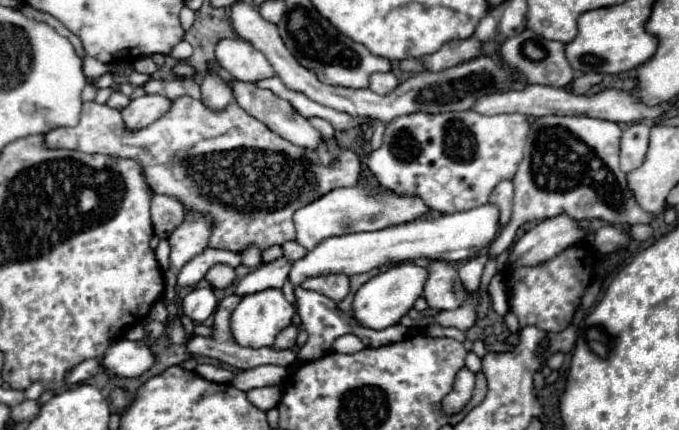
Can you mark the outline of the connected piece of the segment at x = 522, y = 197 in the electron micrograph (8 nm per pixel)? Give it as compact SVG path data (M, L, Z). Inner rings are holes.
M540 116L530 124L528 140L524 148L524 158L514 174L514 214L512 220L502 226L498 238L488 248L488 258L498 258L506 252L516 236L516 230L528 220L546 220L558 214L568 214L576 220L592 220L600 218L610 224L634 226L634 224L650 224L654 222L654 214L646 214L634 194L628 188L626 174L618 168L618 152L620 152L620 136L622 128L616 122L606 122L590 116Z

